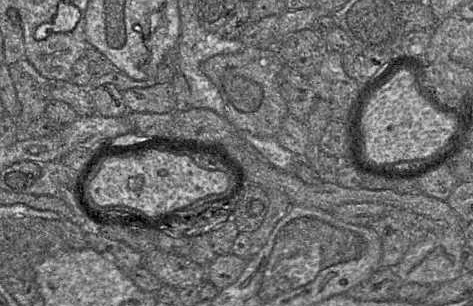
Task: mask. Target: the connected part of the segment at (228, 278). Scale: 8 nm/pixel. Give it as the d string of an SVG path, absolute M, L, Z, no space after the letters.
M233 253L216 256L206 266L206 280L212 282L219 290L224 289L239 278L246 266L246 261L246 258Z

